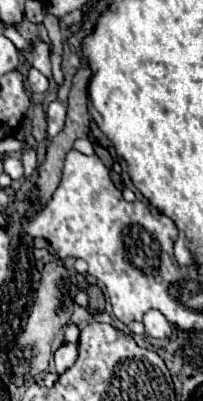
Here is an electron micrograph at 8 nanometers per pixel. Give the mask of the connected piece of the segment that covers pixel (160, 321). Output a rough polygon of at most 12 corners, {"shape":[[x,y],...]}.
{"shape":[[159,313],[143,317],[145,333],[155,339],[171,337],[171,323]]}

